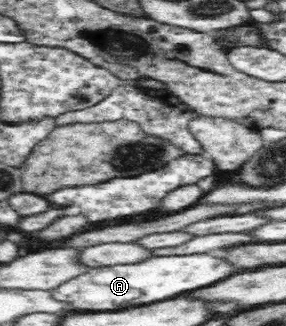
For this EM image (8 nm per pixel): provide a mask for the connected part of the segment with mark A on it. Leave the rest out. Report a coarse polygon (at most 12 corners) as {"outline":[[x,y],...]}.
{"outline":[[208,254],[92,268],[50,295],[74,310],[144,306],[234,270]]}

